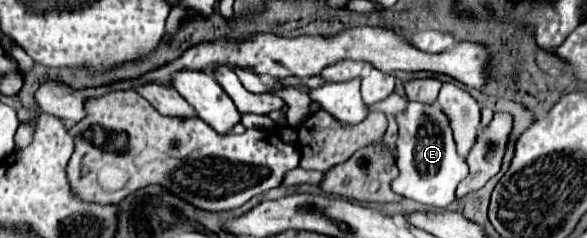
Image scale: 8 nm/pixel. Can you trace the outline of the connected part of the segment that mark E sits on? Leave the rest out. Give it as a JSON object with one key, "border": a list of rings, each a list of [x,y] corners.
{"border":[[[407,101],[405,111],[395,115],[399,125],[397,139],[397,167],[401,175],[391,183],[391,189],[407,199],[419,201],[429,207],[447,207],[455,201],[455,187],[467,177],[469,167],[463,157],[459,157],[451,133],[449,117],[445,117],[439,103],[423,105],[419,101]]]}

